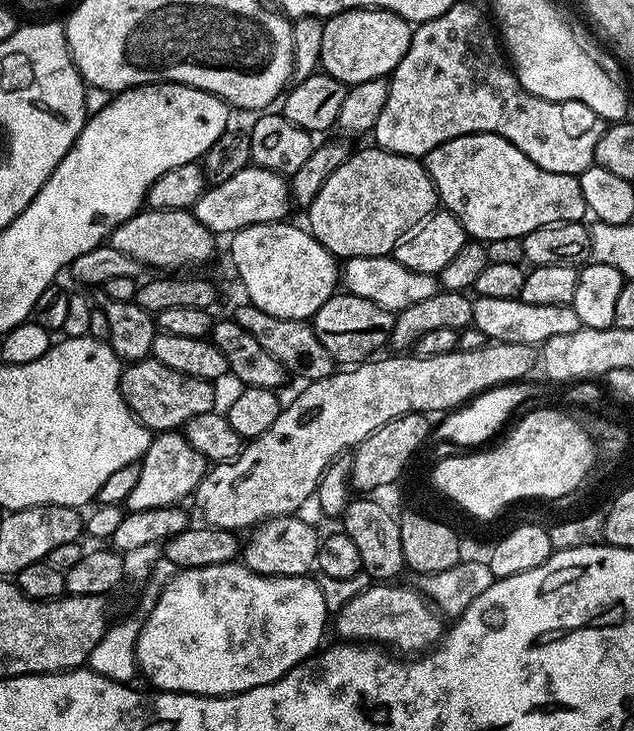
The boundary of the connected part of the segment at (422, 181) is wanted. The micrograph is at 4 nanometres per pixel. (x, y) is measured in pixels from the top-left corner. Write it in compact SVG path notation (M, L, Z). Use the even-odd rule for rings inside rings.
M369 146L364 148L361 152L353 151L346 162L342 162L342 166L338 166L338 170L334 170L334 174L330 174L330 178L326 178L326 182L318 190L318 194L314 198L314 202L306 210L308 216L308 223L306 228L311 232L314 239L316 239L322 246L326 246L326 250L330 250L333 256L337 258L347 258L350 256L386 256L395 249L396 245L401 240L405 239L417 226L424 223L433 212L437 211L438 197L436 194L436 187L430 178L428 169L424 167L423 163L417 157L403 156L402 154L394 154L388 152L384 148Z

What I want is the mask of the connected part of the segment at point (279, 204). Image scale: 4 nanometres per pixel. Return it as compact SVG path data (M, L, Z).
M249 166L238 170L234 178L226 178L226 182L211 185L202 198L198 198L194 211L198 222L202 222L202 226L209 228L213 234L233 234L256 223L283 221L288 216L288 208L292 207L290 184L285 177L269 168Z

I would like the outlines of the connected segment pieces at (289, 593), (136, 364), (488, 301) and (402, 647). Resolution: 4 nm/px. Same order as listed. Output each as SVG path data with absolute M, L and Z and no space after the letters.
M243 562L219 564L218 566L198 566L180 570L175 578L165 586L158 598L154 610L150 611L145 625L136 639L136 666L137 669L153 685L153 689L161 692L191 692L197 696L234 696L238 692L254 690L258 686L266 686L278 678L282 678L294 666L298 666L321 647L320 639L324 636L324 627L329 627L330 612L324 601L324 592L307 576L263 576L250 570Z
M151 358L131 361L121 371L120 389L126 406L153 433L171 432L185 427L188 420L213 411L216 405L216 392L213 381L190 378L190 374L178 374L170 366Z
M475 297L472 300L472 324L494 342L540 346L550 337L569 336L580 329L581 322L571 305L532 305L519 298Z
M376 582L371 585L373 588L350 597L341 606L340 613L334 616L334 628L336 624L336 632L340 635L337 637L344 642L371 642L376 646L387 646L397 653L424 654L435 648L446 631L441 613L423 592L400 583Z

